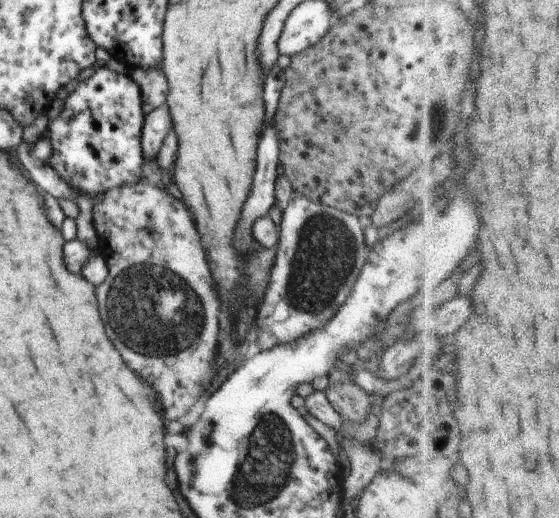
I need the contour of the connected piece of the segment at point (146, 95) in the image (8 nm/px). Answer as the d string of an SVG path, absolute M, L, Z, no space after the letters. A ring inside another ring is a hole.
M160 65L148 68L134 68L131 78L138 84L142 93L143 111L147 115L156 110L156 106L166 102L168 82Z

